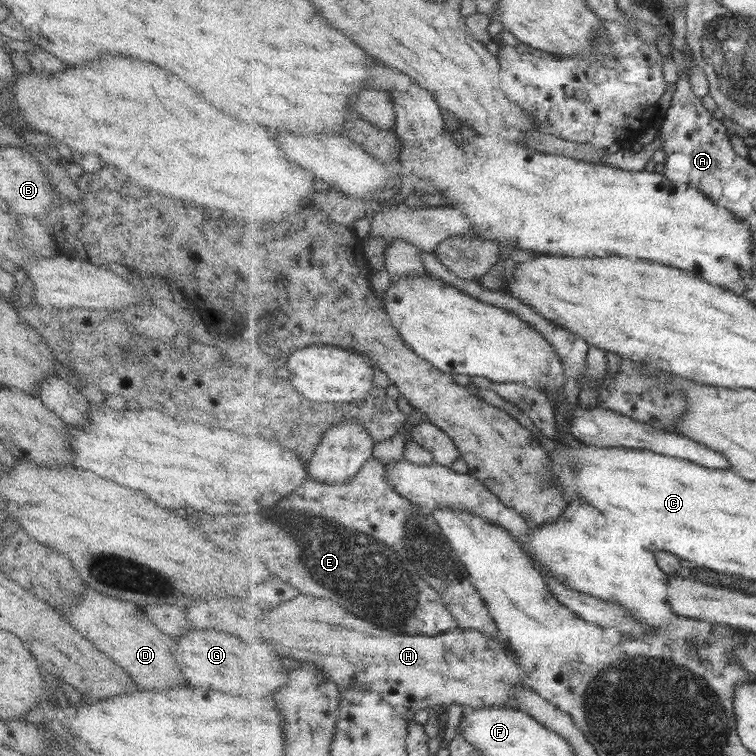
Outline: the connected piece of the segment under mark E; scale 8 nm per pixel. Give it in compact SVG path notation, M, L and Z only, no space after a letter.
M371 457L365 463L365 466L361 468L361 472L355 474L355 478L351 478L347 484L327 484L327 482L319 482L319 480L310 477L305 478L305 482L302 486L299 486L299 488L291 492L290 495L287 495L287 498L281 500L275 508L269 508L269 510L265 512L265 516L259 516L259 520L255 520L255 516L247 516L247 520L243 520L243 524L237 524L235 532L231 532L231 524L229 524L229 528L227 528L227 522L229 522L229 520L223 520L223 524L221 524L221 528L219 528L219 516L207 516L207 514L199 514L199 524L197 524L197 528L199 528L211 542L215 542L215 544L219 544L219 546L223 546L223 548L235 548L235 552L239 552L239 556L257 556L261 558L261 560L267 564L267 568L269 568L271 572L275 570L277 576L281 576L285 582L291 583L291 585L299 589L303 595L313 595L331 599L343 605L343 608L346 608L349 612L355 613L355 616L363 618L363 620L368 620L375 624L375 626L393 632L393 634L439 636L439 634L445 634L447 631L457 629L459 623L457 623L457 619L453 617L453 613L447 609L443 595L441 595L437 589L431 587L431 585L417 573L417 565L413 564L413 560L411 560L409 556L409 550L405 549L405 546L407 546L407 543L405 543L405 534L407 534L405 524L407 524L409 518L419 516L419 514L422 513L429 515L429 518L433 519L431 511L420 508L405 499L405 497L399 495L399 493L393 489L393 485L387 481L387 465L383 464L383 461Z

